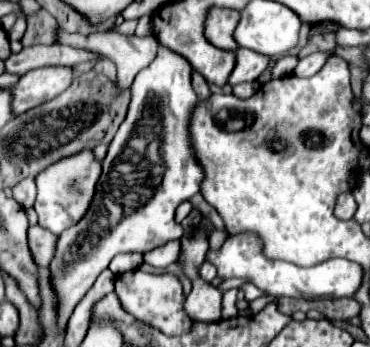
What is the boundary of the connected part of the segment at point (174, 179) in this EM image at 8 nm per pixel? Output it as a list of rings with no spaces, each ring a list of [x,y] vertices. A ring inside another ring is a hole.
[[[158,47],[156,59],[136,75],[132,83],[132,101],[128,107],[128,115],[122,121],[116,137],[112,139],[108,153],[102,161],[102,175],[96,185],[96,195],[92,199],[92,205],[86,213],[86,217],[64,231],[64,235],[58,237],[56,255],[50,263],[52,271],[52,283],[58,293],[58,315],[60,315],[60,327],[66,325],[68,317],[72,315],[72,309],[76,303],[86,295],[86,291],[94,285],[98,275],[108,269],[110,261],[120,253],[146,253],[156,247],[166,245],[168,241],[180,239],[184,235],[182,225],[174,221],[174,211],[180,203],[188,201],[196,193],[200,193],[200,183],[204,181],[204,167],[200,167],[200,161],[196,159],[196,151],[192,149],[192,135],[190,135],[190,117],[192,111],[198,105],[198,95],[192,89],[192,67],[190,63],[164,47]],[[110,205],[118,205],[122,209],[122,217],[112,227],[112,221],[108,219],[108,227],[104,227],[104,219],[108,217]]]

